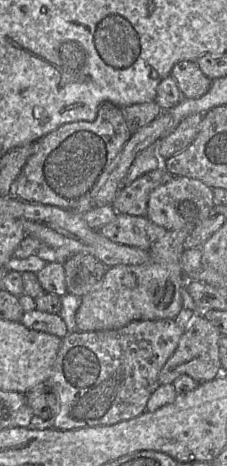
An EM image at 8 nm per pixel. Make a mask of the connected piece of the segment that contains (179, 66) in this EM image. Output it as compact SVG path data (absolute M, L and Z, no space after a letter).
M184 60L176 63L170 76L175 79L184 98L200 98L209 90L211 85L211 80L193 61Z

